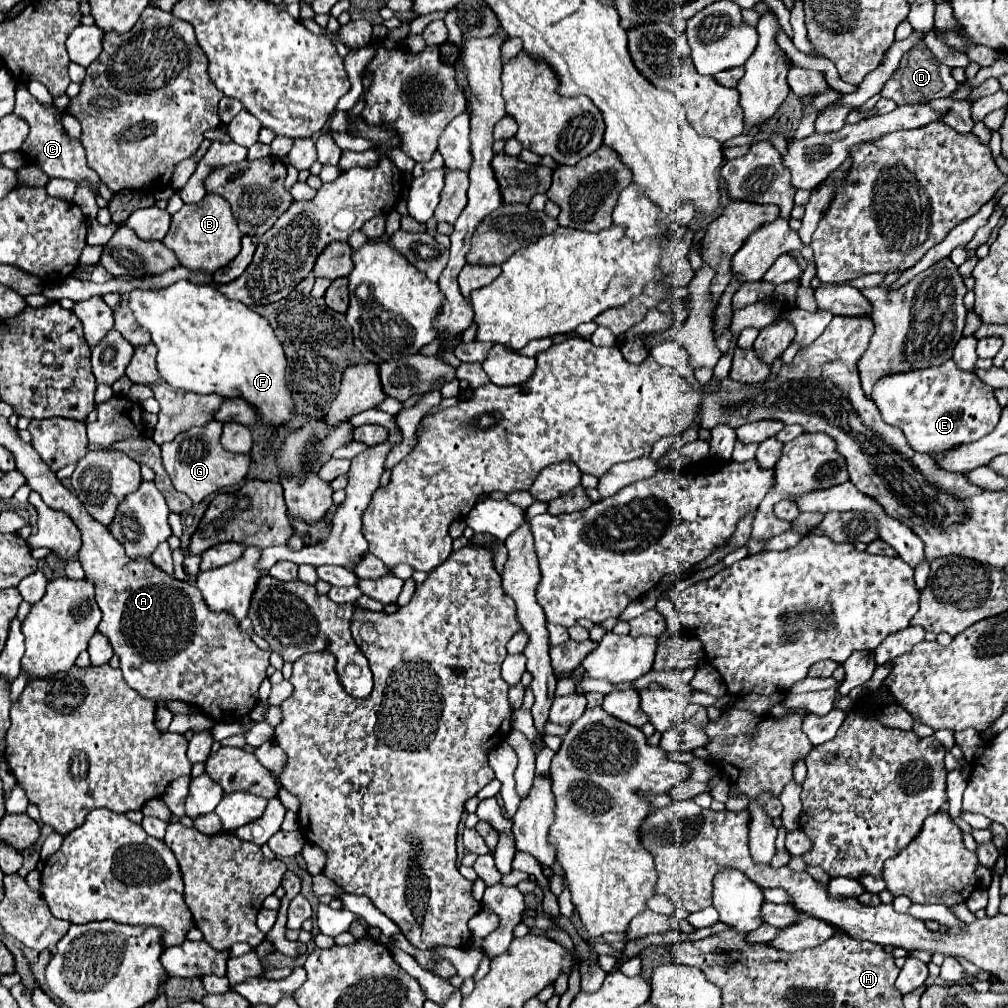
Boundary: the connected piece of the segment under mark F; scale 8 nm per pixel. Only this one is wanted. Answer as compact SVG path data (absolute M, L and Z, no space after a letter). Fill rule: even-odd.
M189 281L155 291L131 291L129 307L139 325L151 333L157 345L157 369L161 377L185 391L215 393L225 399L241 397L257 411L263 427L279 429L295 415L293 391L287 387L287 357L267 319L241 301L223 297L217 287Z

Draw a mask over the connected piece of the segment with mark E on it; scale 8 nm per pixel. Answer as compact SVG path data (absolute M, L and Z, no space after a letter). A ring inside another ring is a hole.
M953 359L939 367L919 369L917 373L887 375L875 383L873 401L883 413L883 421L905 433L911 449L929 455L981 439L993 431L1001 415L1001 407L993 397L993 387L983 383L973 371L957 369Z

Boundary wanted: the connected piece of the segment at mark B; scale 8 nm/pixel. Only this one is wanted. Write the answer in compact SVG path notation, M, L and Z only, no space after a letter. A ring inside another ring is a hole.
M205 195L205 199L201 203L183 205L171 217L171 229L165 235L163 243L179 257L183 267L187 267L189 271L203 269L209 275L213 275L213 281L217 285L221 285L221 283L231 283L233 279L237 279L247 269L247 265L251 263L251 257L255 253L255 247L257 247L257 239L253 235L245 235L241 241L241 237L243 235L237 229L237 221L231 213L229 203L221 195ZM217 269L221 269L221 271L217 271Z

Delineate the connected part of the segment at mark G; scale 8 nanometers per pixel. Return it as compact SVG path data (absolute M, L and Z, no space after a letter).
M209 421L203 427L191 427L183 433L179 433L171 443L165 443L161 447L163 451L163 467L167 469L171 483L177 491L185 493L193 503L203 501L207 495L221 491L223 487L237 485L243 481L249 473L251 465L251 455L237 455L229 453L221 447L219 437L221 437L221 425L219 421Z

